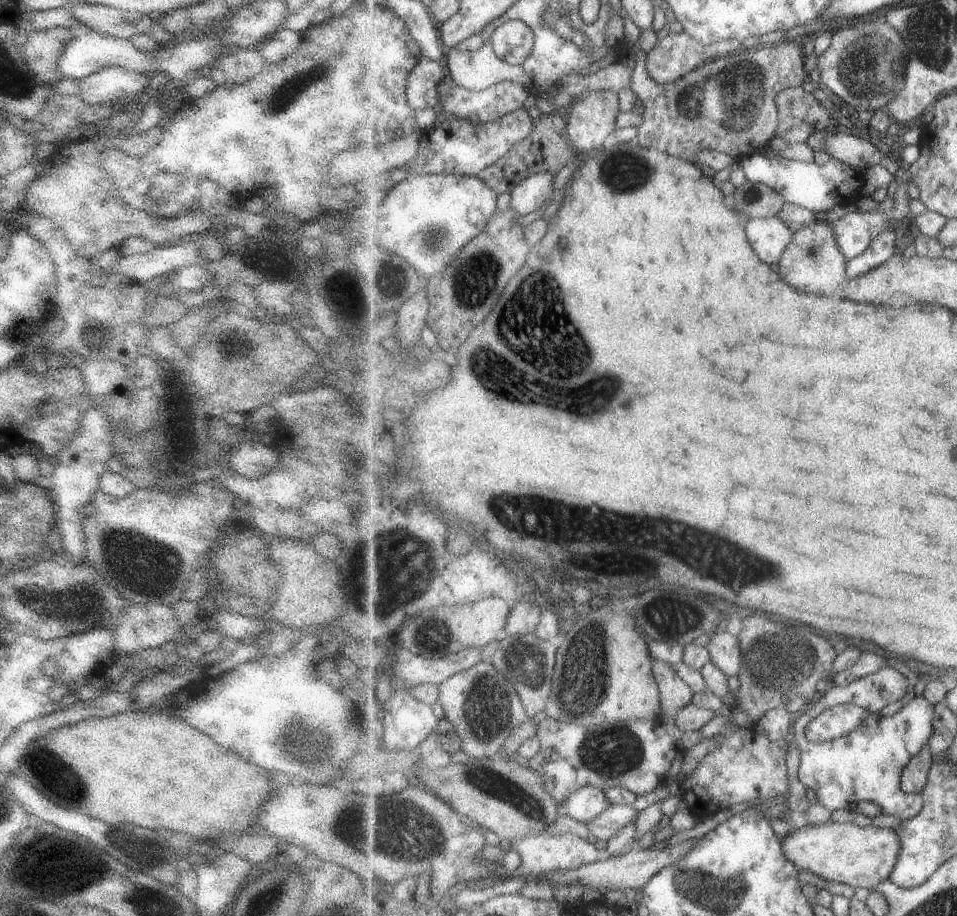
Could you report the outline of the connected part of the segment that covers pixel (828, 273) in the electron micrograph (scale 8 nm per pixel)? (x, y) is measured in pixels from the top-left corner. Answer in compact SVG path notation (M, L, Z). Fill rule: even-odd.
M815 222L794 234L790 246L779 259L778 268L783 280L791 282L793 288L815 294L833 294L845 282L847 261L839 250L832 224Z

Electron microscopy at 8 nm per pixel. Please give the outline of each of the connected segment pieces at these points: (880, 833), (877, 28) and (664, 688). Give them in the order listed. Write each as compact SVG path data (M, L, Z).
M829 820L822 825L807 825L794 828L782 841L785 856L798 866L800 871L809 871L826 881L841 882L869 891L890 878L898 856L901 855L901 837L894 828L861 827L851 822Z
M885 19L847 23L836 30L831 46L818 57L820 81L855 110L874 113L884 109L903 90L908 48L901 33Z
M654 661L654 677L660 688L663 715L674 717L692 702L694 690L668 662Z

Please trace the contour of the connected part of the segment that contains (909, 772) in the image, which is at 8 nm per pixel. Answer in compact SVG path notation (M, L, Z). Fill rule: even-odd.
M927 743L922 751L915 755L902 770L902 789L906 793L921 794L926 788L934 761L934 754L929 743Z

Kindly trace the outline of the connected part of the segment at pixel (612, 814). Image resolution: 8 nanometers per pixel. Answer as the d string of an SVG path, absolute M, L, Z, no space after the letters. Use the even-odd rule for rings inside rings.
M610 805L597 819L587 823L587 826L596 839L608 841L635 823L638 814L633 805Z

